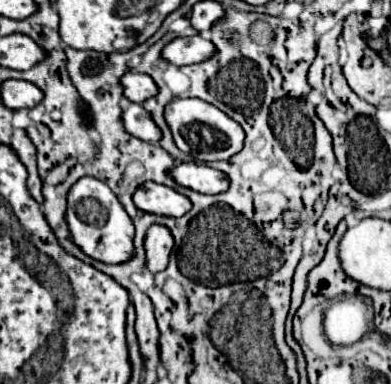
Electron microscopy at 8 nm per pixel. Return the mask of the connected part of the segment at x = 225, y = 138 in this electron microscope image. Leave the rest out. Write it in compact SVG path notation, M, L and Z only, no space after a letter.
M176 97L172 103L166 105L164 117L172 129L174 141L180 147L180 151L192 153L200 161L206 161L206 163L226 161L226 159L234 157L238 151L242 151L246 133L240 127L240 123L236 123L224 111L220 111L218 107L214 107L202 99L178 99Z

